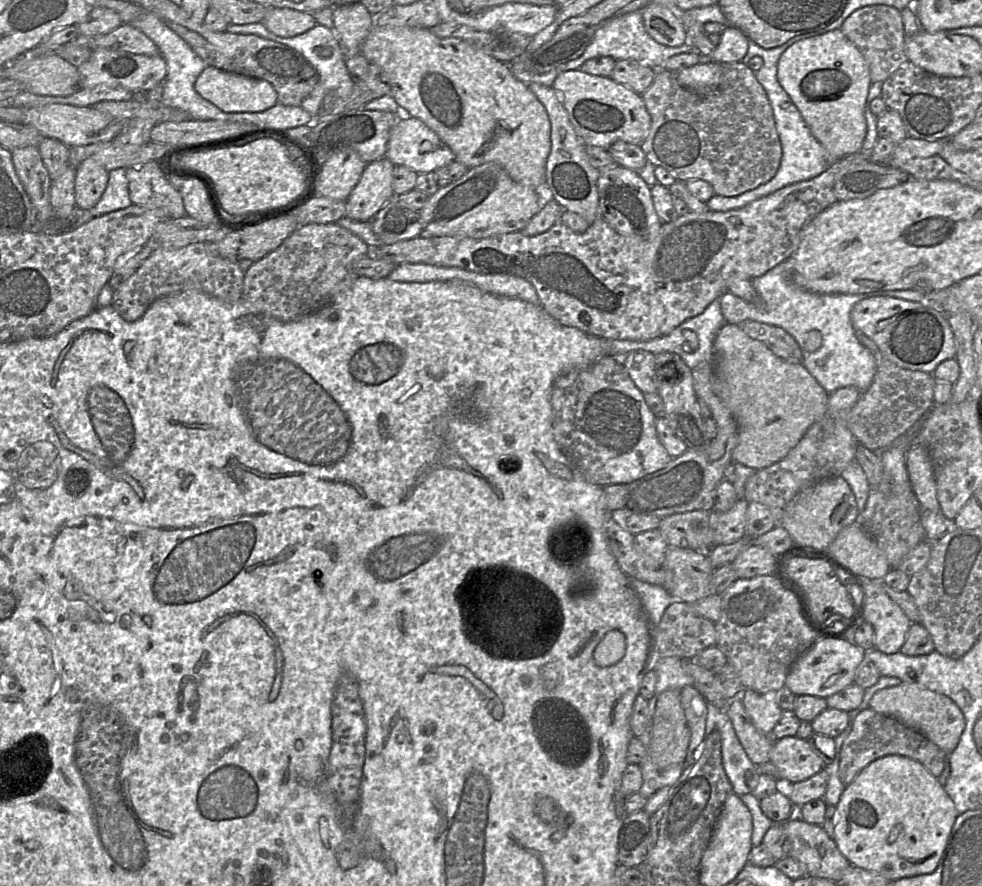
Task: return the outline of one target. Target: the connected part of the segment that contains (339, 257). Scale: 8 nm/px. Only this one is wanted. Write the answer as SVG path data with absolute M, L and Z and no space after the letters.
M337 223L300 225L281 243L277 249L270 252L260 260L254 261L252 265L247 269L244 274L241 298L250 308L255 309L261 314L272 317L281 322L295 321L318 311L323 306L328 304L336 295L347 290L356 280L356 278L359 277L359 275L354 272L354 263L357 260L367 256L367 254L368 245L361 238L353 234L348 229L338 225Z

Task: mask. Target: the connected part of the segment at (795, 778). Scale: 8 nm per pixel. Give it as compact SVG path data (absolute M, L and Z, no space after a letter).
M786 736L774 742L770 761L785 783L804 781L823 770L824 761L806 739Z

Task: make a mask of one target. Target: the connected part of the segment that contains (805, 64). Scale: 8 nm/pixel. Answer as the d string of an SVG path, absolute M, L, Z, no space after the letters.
M840 29L800 40L788 47L779 58L777 79L799 110L812 135L824 148L830 166L846 155L861 151L867 132L864 109L872 81L863 55Z

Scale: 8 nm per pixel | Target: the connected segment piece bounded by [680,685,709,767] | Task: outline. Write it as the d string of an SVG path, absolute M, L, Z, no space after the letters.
M693 685L681 689L680 700L690 729L690 743L683 761L689 767L694 762L695 750L705 740L709 702Z

